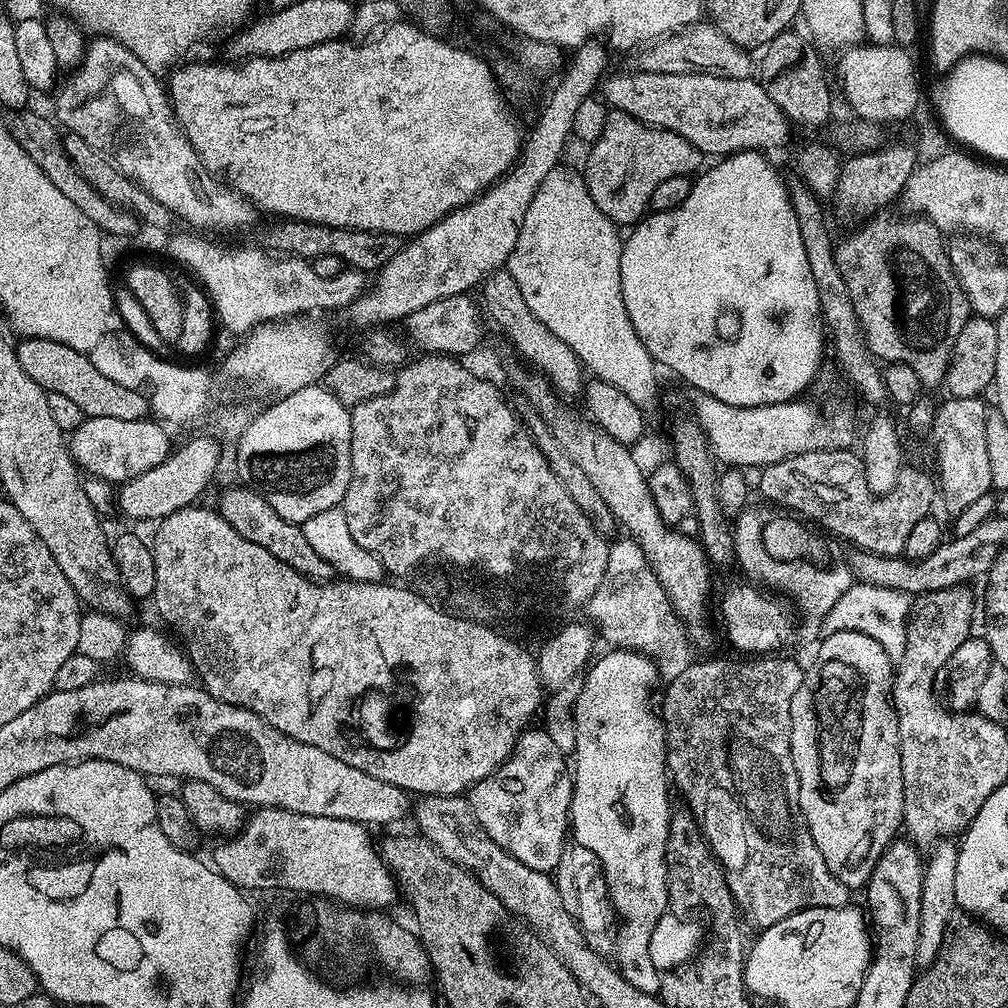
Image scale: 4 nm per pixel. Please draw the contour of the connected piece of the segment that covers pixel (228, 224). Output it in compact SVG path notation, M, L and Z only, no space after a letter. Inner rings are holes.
M96 38L85 47L84 58L79 64L75 65L72 77L68 81L59 85L56 96L56 116L55 119L61 125L65 124L68 132L76 132L78 138L82 138L82 142L86 142L86 146L90 146L94 150L98 150L98 154L102 154L105 158L112 161L116 168L122 174L126 174L138 186L142 186L142 190L146 190L146 194L150 194L150 198L154 198L158 202L162 202L162 206L166 206L166 210L173 216L181 216L188 224L196 230L204 230L200 228L248 228L255 222L258 217L258 209L255 204L245 200L235 188L229 186L223 179L217 178L198 158L198 154L194 150L194 146L190 146L190 142L186 138L186 134L180 128L180 123L176 121L176 111L172 108L172 101L168 98L167 87L162 83L161 77L157 73L152 72L147 66L136 57L133 52L126 50L126 46L122 46L119 42L111 38Z

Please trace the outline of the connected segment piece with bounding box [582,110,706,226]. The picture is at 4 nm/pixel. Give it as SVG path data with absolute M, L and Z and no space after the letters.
M609 111L608 121L602 130L602 138L588 149L588 161L582 167L582 175L594 198L594 206L606 214L618 226L635 226L649 211L651 195L662 182L678 175L699 173L706 157L686 138L678 138L670 130L652 128L625 112Z

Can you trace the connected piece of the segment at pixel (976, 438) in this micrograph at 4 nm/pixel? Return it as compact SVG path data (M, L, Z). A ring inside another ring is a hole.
M951 398L945 399L945 404L942 403L937 407L936 409L936 417L934 418L932 422L932 430L930 433L930 441L932 440L932 444L934 447L936 447L936 468L938 471L940 471L940 484L938 480L938 496L940 499L940 496L942 499L944 499L944 504L946 507L949 508L952 514L960 513L968 506L973 505L975 501L979 497L981 497L982 494L986 494L987 491L990 491L993 489L992 487L992 479L990 478L990 454L986 450L986 422L988 421L988 413L989 409L987 407L984 408L984 400L980 398L966 398L965 400L953 400Z

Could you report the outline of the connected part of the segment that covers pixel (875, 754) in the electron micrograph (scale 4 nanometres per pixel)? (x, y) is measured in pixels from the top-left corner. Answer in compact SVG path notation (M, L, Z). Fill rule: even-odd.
M829 632L820 642L812 665L807 665L802 686L798 686L790 702L792 757L800 783L798 811L814 838L814 846L826 858L830 874L849 890L863 889L904 822L900 735L890 695L894 660L877 640L866 634Z

